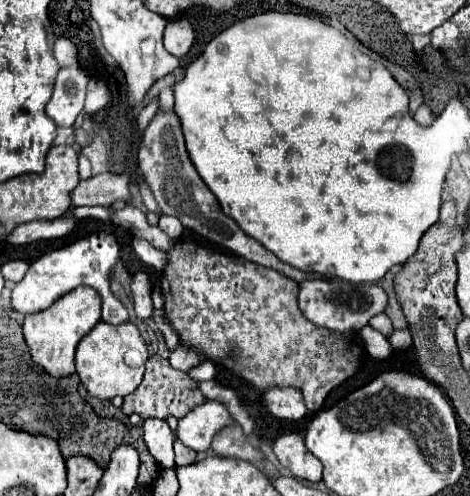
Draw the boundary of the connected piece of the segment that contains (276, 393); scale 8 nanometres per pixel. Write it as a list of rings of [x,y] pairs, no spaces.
[[[279,387],[269,389],[265,393],[265,403],[267,403],[267,409],[271,411],[271,415],[277,419],[299,421],[307,413],[301,393],[297,389],[279,389]]]

